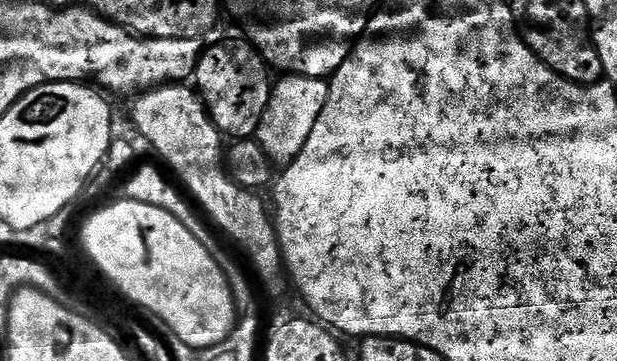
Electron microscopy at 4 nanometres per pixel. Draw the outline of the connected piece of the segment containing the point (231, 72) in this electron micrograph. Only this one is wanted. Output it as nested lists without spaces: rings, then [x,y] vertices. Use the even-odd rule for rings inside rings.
[[[241,42],[207,46],[202,52],[198,68],[194,70],[193,78],[210,119],[223,136],[231,135],[234,141],[249,139],[255,134],[272,88],[272,79],[266,76],[268,67],[263,63],[262,56],[249,42]]]

